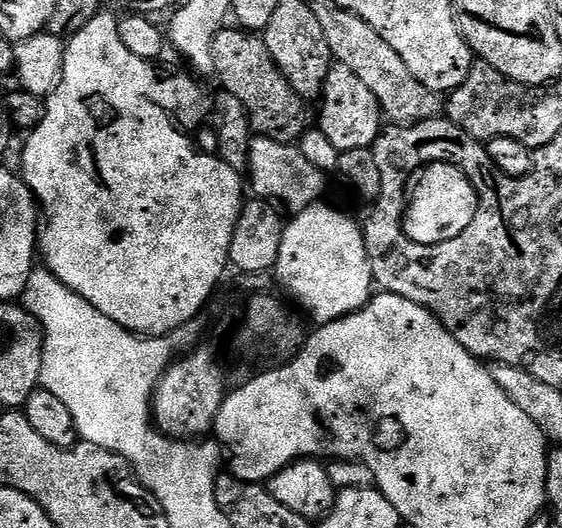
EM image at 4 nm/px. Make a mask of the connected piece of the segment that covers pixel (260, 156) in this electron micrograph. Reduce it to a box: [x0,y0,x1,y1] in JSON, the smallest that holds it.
[247,136,325,214]

